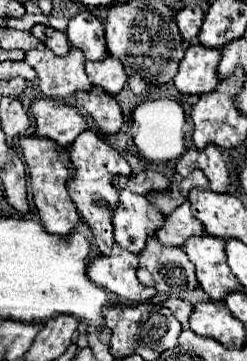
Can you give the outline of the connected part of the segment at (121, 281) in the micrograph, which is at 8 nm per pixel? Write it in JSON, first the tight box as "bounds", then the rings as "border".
{"bounds":[88,242,156,304],"border":[[[116,242],[109,256],[98,256],[88,264],[88,278],[100,288],[134,304],[144,304],[154,298],[156,288],[144,286],[136,278],[139,257],[122,249]]]}

